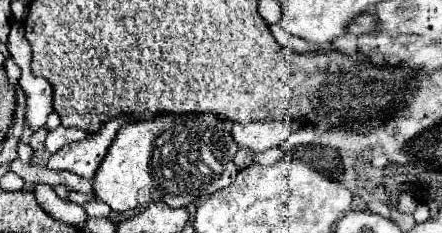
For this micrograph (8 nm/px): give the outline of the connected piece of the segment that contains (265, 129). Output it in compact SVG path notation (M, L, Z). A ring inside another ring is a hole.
M258 121L258 123L234 123L232 137L240 149L248 149L252 153L266 151L270 147L278 147L292 135L292 125L286 121Z

